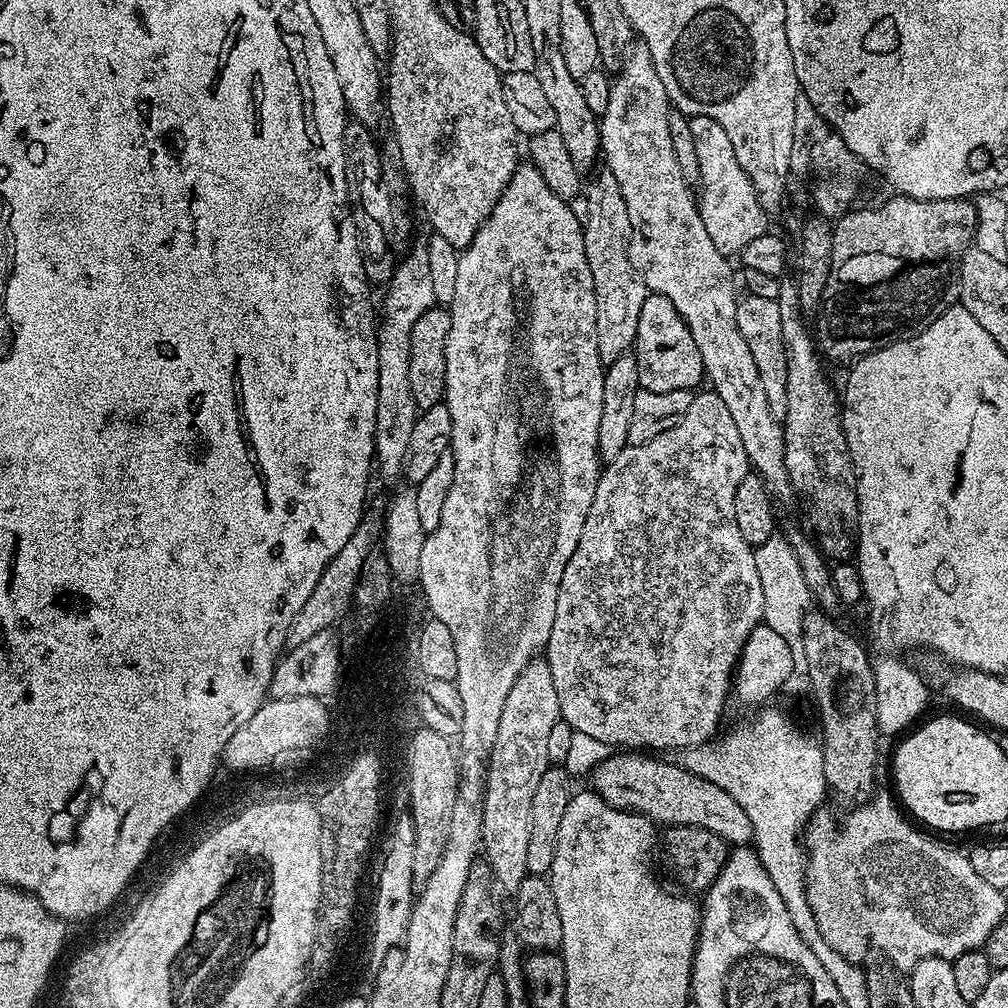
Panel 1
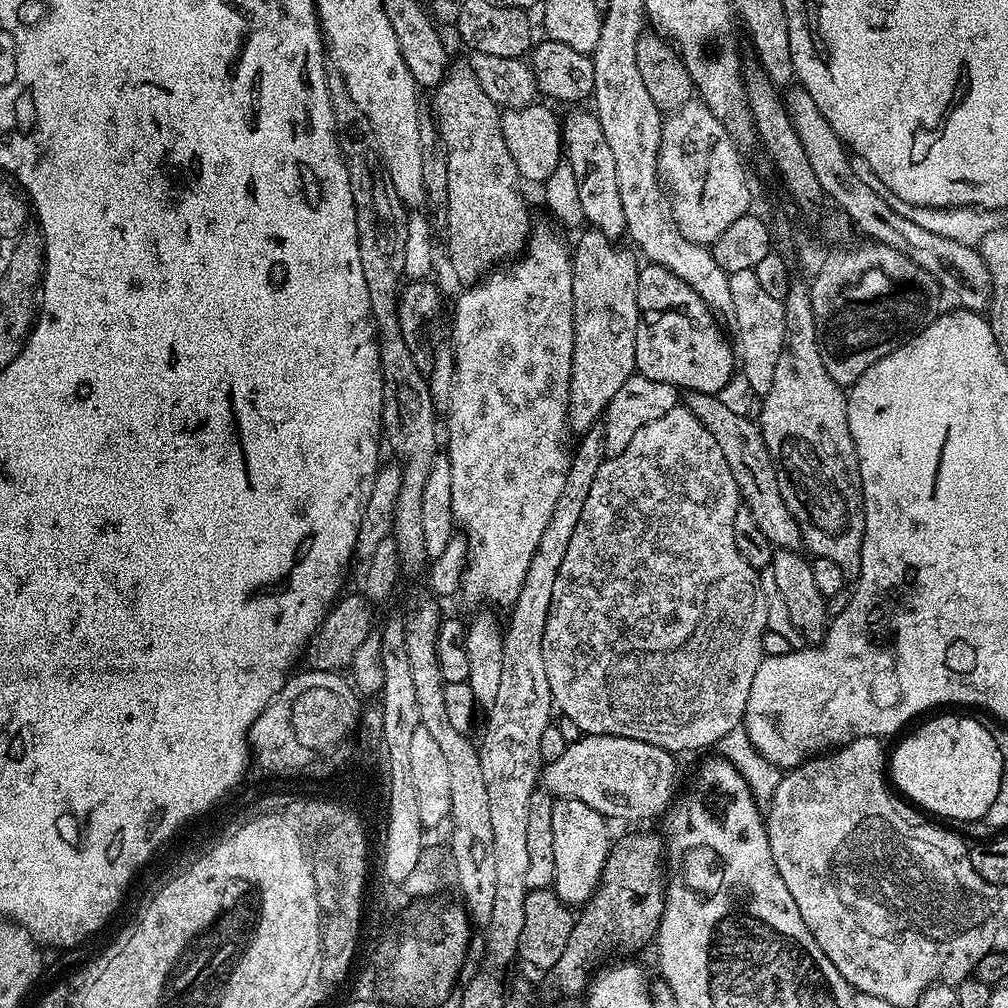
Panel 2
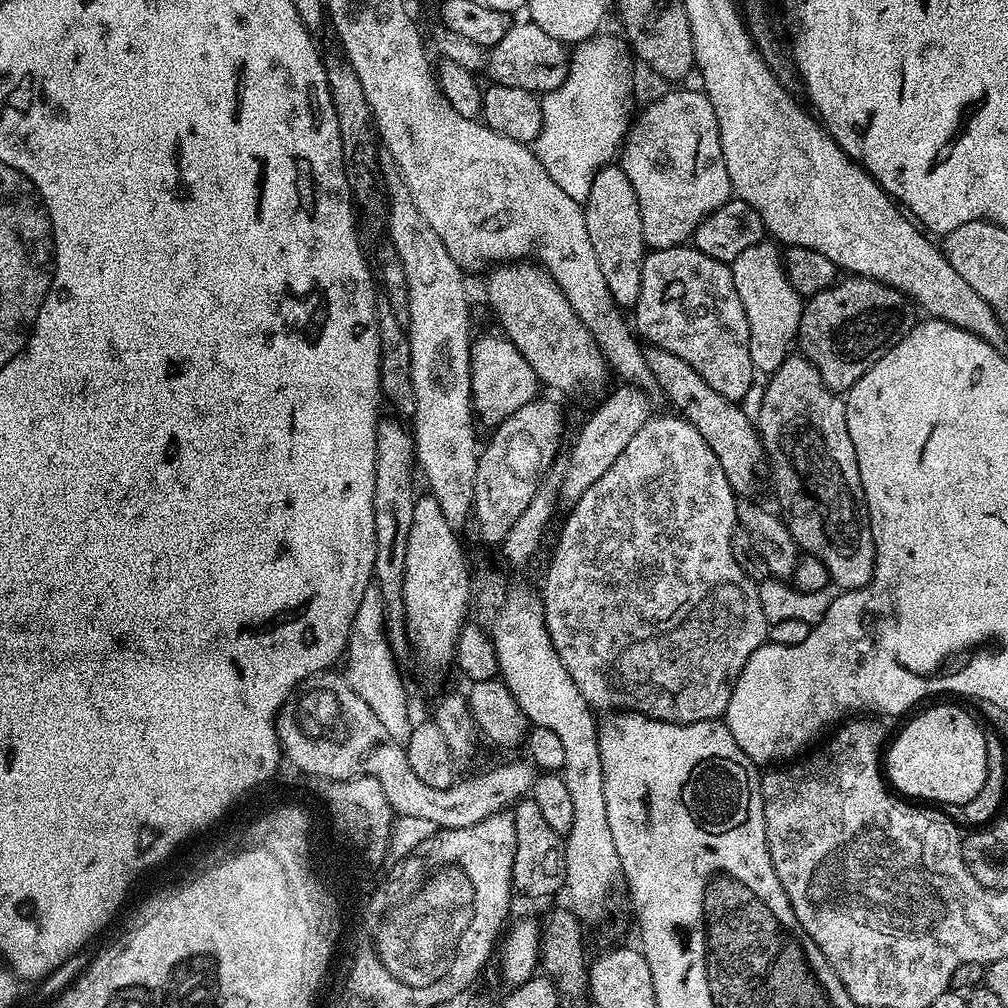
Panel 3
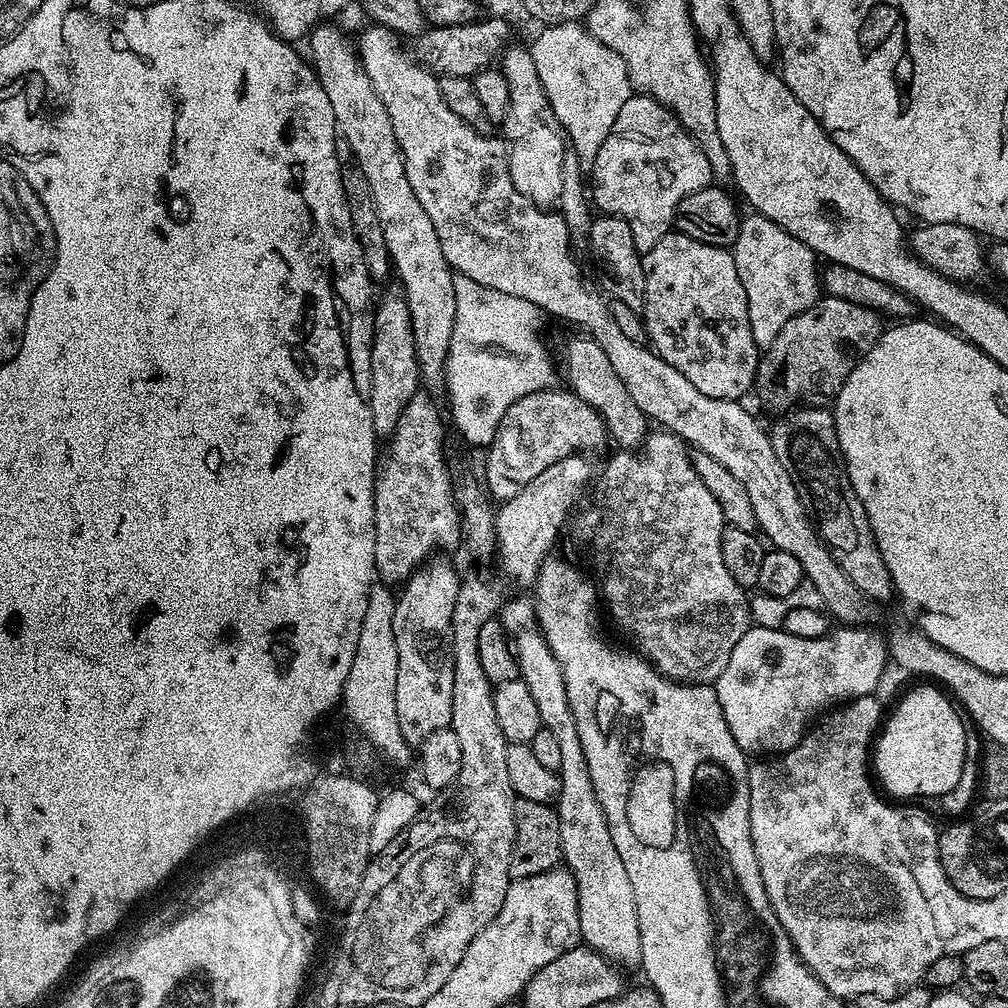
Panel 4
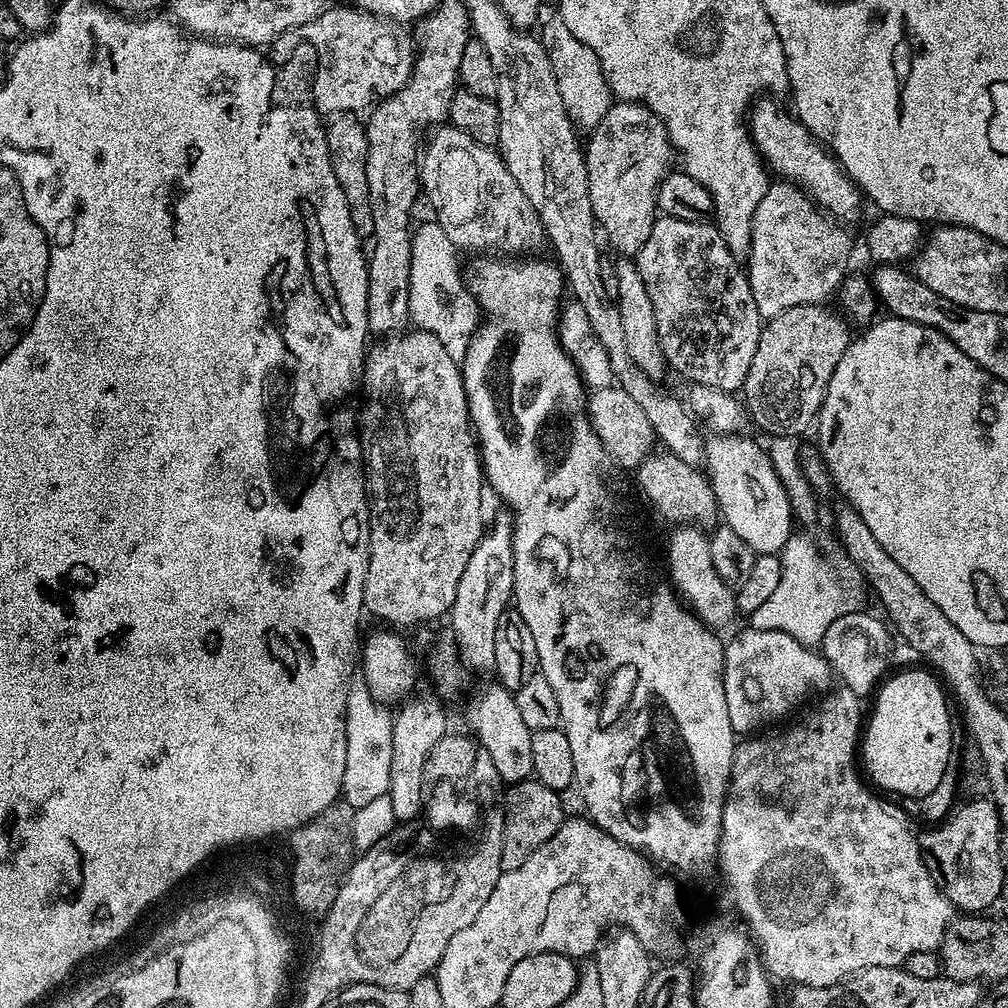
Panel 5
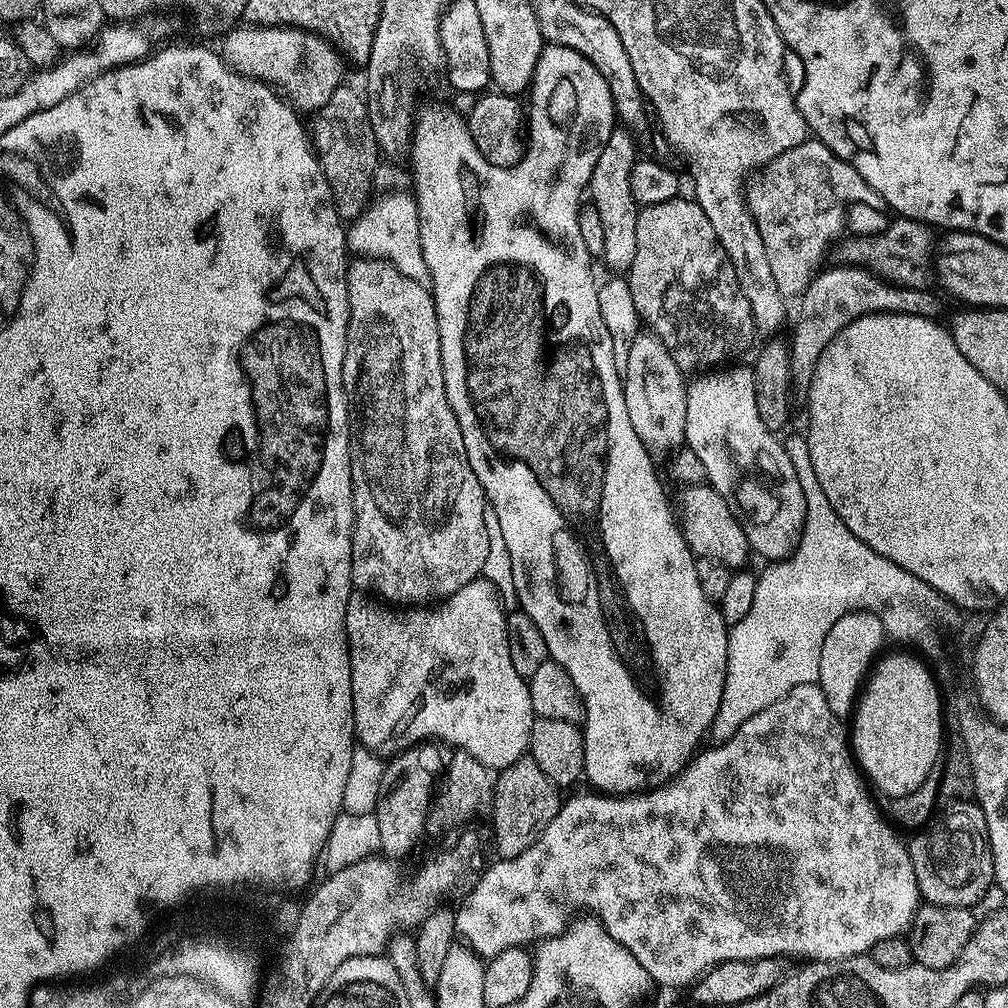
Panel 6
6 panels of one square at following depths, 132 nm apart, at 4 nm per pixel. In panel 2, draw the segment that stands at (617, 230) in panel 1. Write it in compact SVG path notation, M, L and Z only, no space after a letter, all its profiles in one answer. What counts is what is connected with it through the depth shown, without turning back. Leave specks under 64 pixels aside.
M589 227L588 232L581 231L580 237L576 240L576 248L571 249L572 253L572 301L574 302L574 354L572 355L572 373L570 374L570 394L568 395L568 419L567 427L576 431L576 434L583 434L597 427L598 421L603 417L608 403L618 394L622 382L629 380L636 372L636 335L640 329L640 311L638 310L638 278L640 277L641 265L636 264L637 257L619 248L613 237L602 234L597 228Z

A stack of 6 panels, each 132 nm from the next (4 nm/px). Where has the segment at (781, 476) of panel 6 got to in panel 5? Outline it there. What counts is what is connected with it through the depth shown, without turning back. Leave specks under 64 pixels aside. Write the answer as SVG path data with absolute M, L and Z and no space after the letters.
M716 434L704 441L704 464L706 465L706 477L711 482L712 489L716 495L716 504L723 523L746 546L750 546L757 554L779 554L784 549L788 537L793 535L794 517L792 514L792 502L789 500L774 466L770 462L767 451L760 448L752 440L747 440L744 434Z

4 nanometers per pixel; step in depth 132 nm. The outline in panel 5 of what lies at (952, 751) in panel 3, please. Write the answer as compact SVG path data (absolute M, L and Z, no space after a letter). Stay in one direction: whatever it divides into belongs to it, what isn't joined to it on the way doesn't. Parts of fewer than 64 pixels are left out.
M912 668L897 676L889 675L875 693L876 705L862 732L862 764L868 767L871 783L877 789L919 798L930 794L950 767L952 716L948 713L949 697L941 681L928 672Z

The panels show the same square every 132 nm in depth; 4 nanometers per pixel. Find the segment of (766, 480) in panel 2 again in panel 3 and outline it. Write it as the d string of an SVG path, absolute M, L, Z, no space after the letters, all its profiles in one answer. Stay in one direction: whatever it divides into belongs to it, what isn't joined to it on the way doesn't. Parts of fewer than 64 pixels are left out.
M647 345L643 350L643 361L646 362L647 369L656 382L656 388L661 391L675 407L673 408L683 419L688 420L704 438L719 460L723 473L726 474L727 481L730 482L732 491L740 496L753 495L756 488L756 482L760 476L761 470L764 470L766 457L764 447L760 441L759 431L755 423L750 422L747 414L740 408L735 401L722 398L716 390L707 385L706 380L702 378L696 370L677 355L670 354L669 351L661 348Z

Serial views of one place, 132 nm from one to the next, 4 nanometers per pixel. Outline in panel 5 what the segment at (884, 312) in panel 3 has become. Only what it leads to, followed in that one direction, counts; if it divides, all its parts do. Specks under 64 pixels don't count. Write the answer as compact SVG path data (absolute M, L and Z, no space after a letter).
M790 306L761 327L758 350L754 350L742 389L742 403L747 419L768 436L799 437L800 432L813 427L834 366L854 339L853 333L848 333L849 321L839 311L824 307L828 306Z

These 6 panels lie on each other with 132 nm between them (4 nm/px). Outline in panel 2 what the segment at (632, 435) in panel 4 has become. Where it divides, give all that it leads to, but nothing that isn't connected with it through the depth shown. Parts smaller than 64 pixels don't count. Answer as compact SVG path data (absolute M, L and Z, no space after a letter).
M453 63L431 96L430 112L448 151L448 260L461 285L472 286L494 266L523 253L530 235L528 204L520 193L520 171L502 138L501 109L486 98L467 63Z

